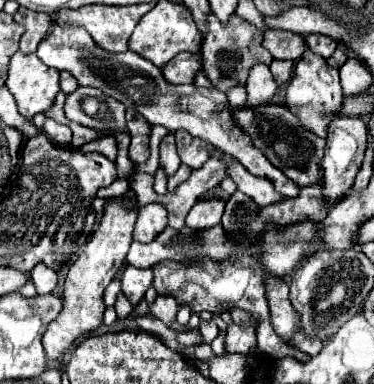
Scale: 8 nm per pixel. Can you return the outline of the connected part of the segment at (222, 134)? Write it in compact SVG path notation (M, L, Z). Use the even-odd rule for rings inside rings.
M54 24L52 36L40 42L36 54L42 62L46 62L46 66L52 66L56 70L68 70L80 86L98 88L106 96L120 100L128 108L134 108L150 124L160 124L170 132L186 130L188 134L210 142L216 150L238 160L246 170L250 170L250 174L270 180L274 184L274 190L278 190L278 194L282 194L284 198L292 198L294 194L298 194L300 188L292 180L288 180L276 166L266 162L266 156L256 146L252 146L250 138L242 138L242 128L236 126L234 118L230 116L232 106L224 92L216 88L196 88L194 84L168 84L160 68L152 62L146 62L130 52L106 54L94 44L90 34L78 26Z

